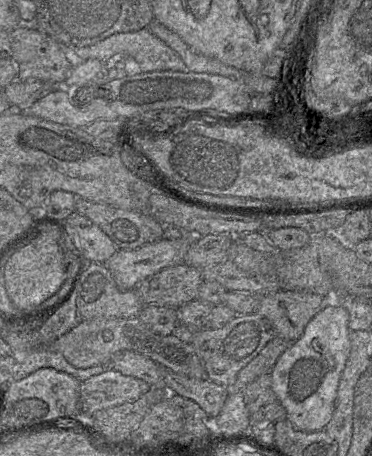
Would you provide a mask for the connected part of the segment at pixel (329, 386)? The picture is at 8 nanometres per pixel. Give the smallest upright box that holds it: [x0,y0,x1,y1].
[271,299,351,431]

